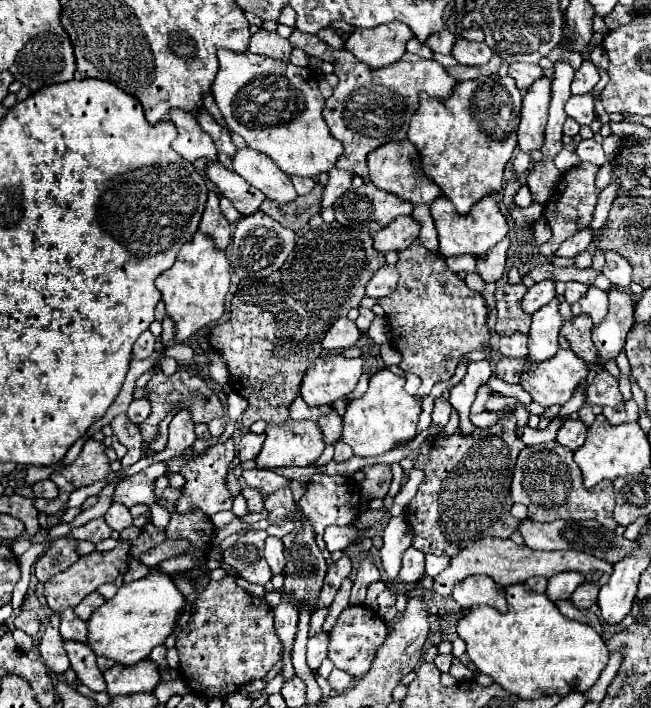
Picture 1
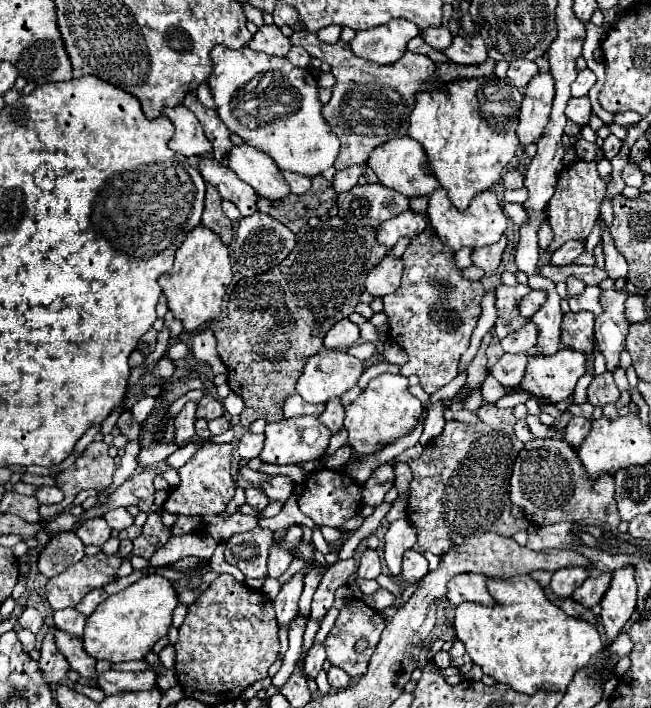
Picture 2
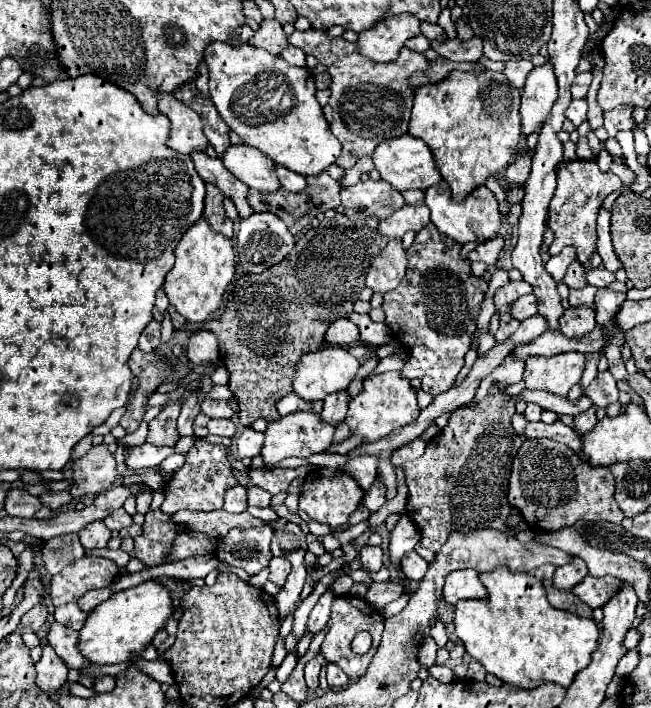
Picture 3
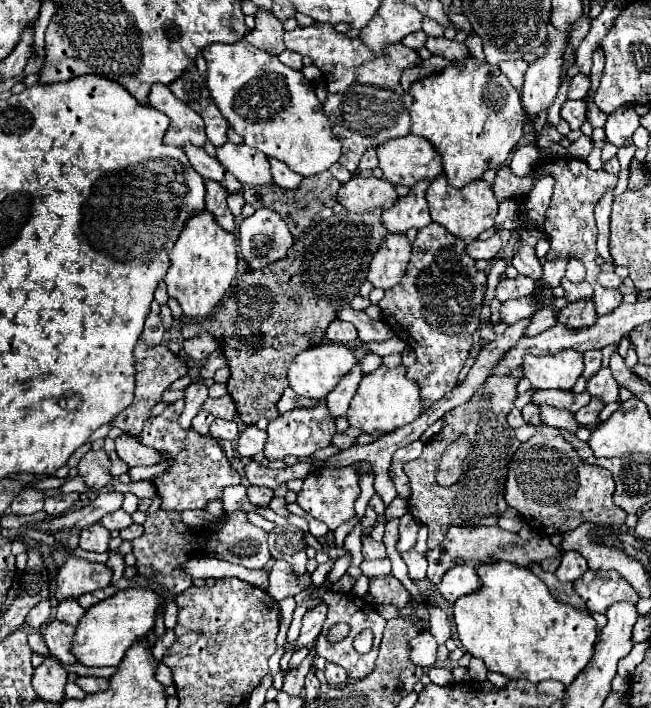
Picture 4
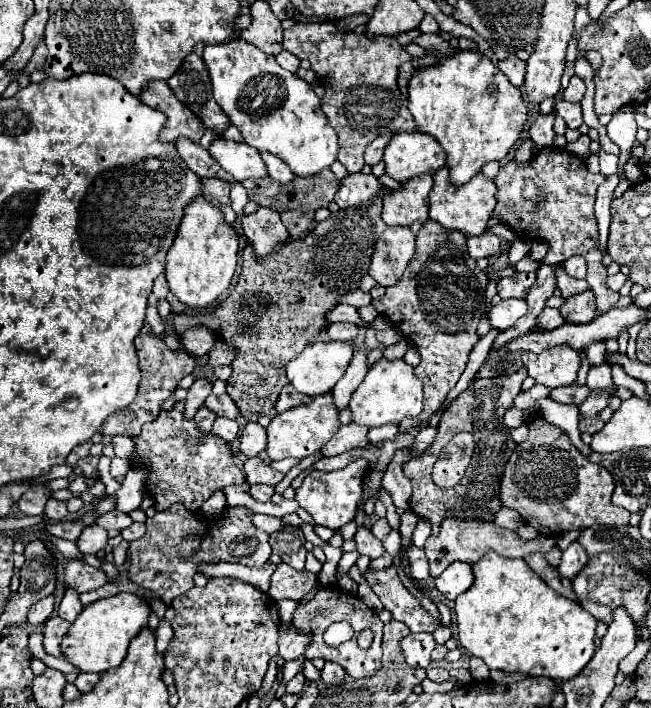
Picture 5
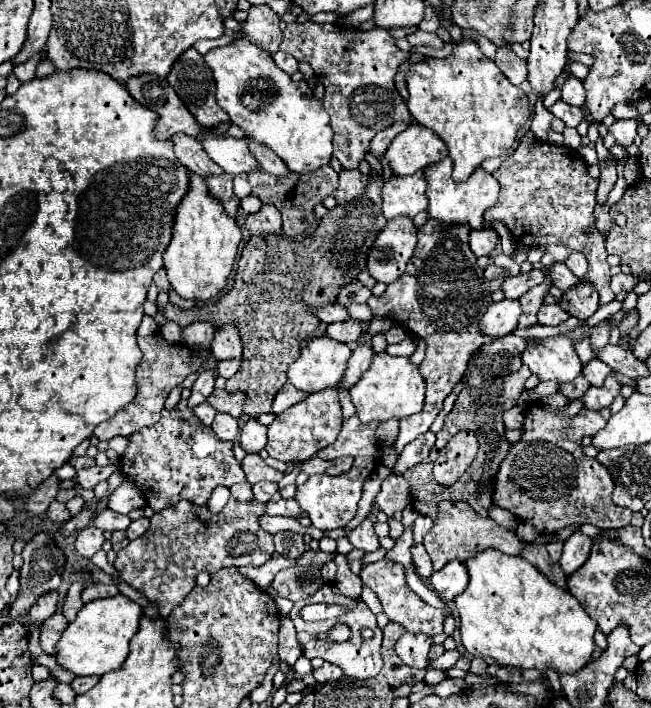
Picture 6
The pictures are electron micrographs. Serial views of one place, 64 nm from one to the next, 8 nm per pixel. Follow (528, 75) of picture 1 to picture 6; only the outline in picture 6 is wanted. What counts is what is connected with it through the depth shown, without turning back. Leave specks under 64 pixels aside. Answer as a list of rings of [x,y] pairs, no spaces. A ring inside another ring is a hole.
[[[498,48],[494,62],[496,62],[496,66],[502,70],[502,74],[504,74],[514,86],[520,86],[520,84],[526,80],[526,76],[528,76],[526,60],[518,58],[510,48]]]

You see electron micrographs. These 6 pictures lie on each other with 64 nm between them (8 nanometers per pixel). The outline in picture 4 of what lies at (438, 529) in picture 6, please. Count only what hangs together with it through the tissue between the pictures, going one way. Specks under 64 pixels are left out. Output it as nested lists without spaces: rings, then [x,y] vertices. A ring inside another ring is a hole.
[[[452,526],[446,530],[444,540],[436,546],[430,548],[426,552],[428,558],[428,580],[430,584],[438,584],[444,576],[446,570],[450,570],[456,564],[468,564],[468,566],[478,566],[482,562],[488,562],[490,558],[498,558],[498,560],[508,560],[520,566],[528,566],[530,562],[542,562],[546,558],[560,558],[560,550],[556,546],[552,546],[548,536],[536,536],[532,540],[522,540],[518,534],[506,532],[500,526],[472,526],[472,528],[464,528],[464,526]]]

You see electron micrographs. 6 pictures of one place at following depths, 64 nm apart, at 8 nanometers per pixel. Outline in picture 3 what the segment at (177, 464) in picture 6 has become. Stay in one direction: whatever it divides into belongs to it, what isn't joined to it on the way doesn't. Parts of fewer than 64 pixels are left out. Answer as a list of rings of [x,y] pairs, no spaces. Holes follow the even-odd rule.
[[[182,400],[164,406],[164,410],[148,424],[146,442],[154,446],[174,446],[180,440],[180,434],[176,430],[176,418],[180,408],[182,408]],[[196,438],[196,442],[194,442],[194,446],[186,452],[186,462],[178,468],[178,470],[174,470],[172,472],[172,478],[164,484],[164,496],[166,496],[166,500],[162,502],[162,506],[160,506],[160,510],[162,512],[166,512],[166,514],[174,514],[174,512],[178,512],[178,510],[202,510],[202,512],[210,512],[210,510],[220,510],[222,508],[222,504],[224,504],[224,494],[226,494],[226,490],[228,488],[232,488],[232,486],[236,486],[238,482],[236,482],[236,478],[234,478],[234,472],[232,472],[232,466],[230,466],[230,462],[228,462],[228,458],[226,458],[226,448],[222,446],[222,444],[210,444],[210,442],[206,442],[206,440],[202,440],[202,438]]]

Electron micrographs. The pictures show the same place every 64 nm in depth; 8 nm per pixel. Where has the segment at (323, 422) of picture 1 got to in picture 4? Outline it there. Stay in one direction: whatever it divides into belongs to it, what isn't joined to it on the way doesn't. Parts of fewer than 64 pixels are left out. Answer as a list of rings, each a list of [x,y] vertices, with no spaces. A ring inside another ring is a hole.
[[[360,360],[354,364],[354,368],[340,380],[340,384],[336,384],[336,388],[326,396],[328,400],[328,408],[330,408],[330,414],[334,418],[338,416],[344,416],[346,410],[348,410],[348,404],[362,380],[362,366],[360,366]]]

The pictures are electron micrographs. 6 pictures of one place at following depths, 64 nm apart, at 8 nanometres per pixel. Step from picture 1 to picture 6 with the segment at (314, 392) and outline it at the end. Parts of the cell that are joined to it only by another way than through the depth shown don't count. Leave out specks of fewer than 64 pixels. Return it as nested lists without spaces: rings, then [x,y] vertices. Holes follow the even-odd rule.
[[[328,336],[310,338],[300,350],[300,358],[288,368],[288,380],[306,394],[332,388],[344,376],[350,354],[346,344]]]

